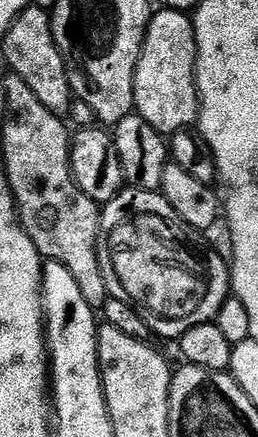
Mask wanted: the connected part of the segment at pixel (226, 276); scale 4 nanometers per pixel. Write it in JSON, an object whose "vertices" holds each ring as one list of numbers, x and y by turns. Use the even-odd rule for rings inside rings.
{"vertices":[[124,188,123,192,117,194,114,199,102,206,99,214,99,231,97,255,101,263,101,275,105,279,107,296,113,299,121,299,121,303,129,303,129,307,133,307,133,311,137,311,137,315,141,315,141,319,145,319,145,323,156,338,171,337,171,339,177,339,181,335,185,335,185,331,189,331,189,327,210,325,214,322,215,316,219,314,221,307,232,292,231,270,228,262,221,255,217,255,217,251,213,251,207,246,207,238,200,230,189,227,189,223,185,223,185,219,181,219,181,215,177,215,177,211,173,211,173,207,169,207,169,203,164,199,162,192,149,189]]}

